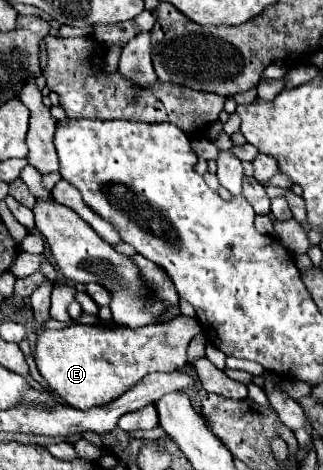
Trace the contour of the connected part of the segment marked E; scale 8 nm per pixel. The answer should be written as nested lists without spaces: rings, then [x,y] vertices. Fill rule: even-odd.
[[[178,315],[168,323],[156,323],[138,329],[120,325],[72,323],[64,329],[44,329],[38,335],[34,359],[46,383],[68,405],[86,411],[118,399],[148,373],[178,371],[186,367],[188,343],[200,331],[200,323],[184,315]]]

